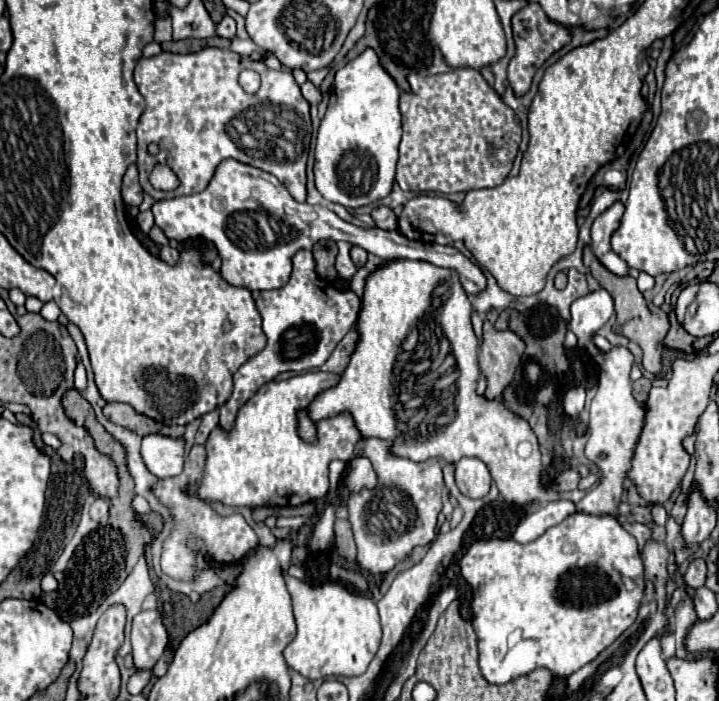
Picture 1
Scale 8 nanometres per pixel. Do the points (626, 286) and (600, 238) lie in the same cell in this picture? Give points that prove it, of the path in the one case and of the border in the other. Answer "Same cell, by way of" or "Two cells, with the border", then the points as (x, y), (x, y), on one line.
Two cells, with the border (590, 245), (596, 258), (610, 272), (621, 277), (628, 274)

